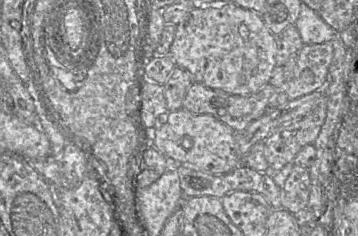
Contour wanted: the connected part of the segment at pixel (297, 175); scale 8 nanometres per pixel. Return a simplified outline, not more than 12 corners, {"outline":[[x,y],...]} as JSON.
{"outline":[[295,166],[282,188],[282,207],[306,208],[309,168]]}

